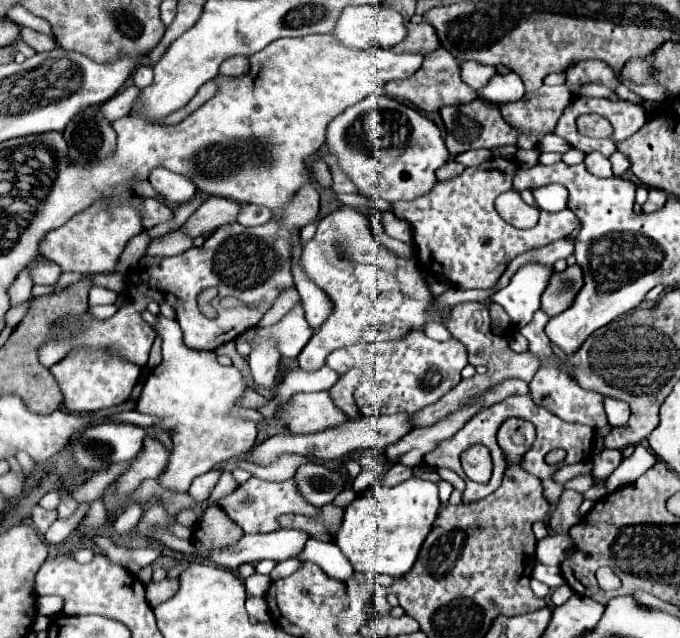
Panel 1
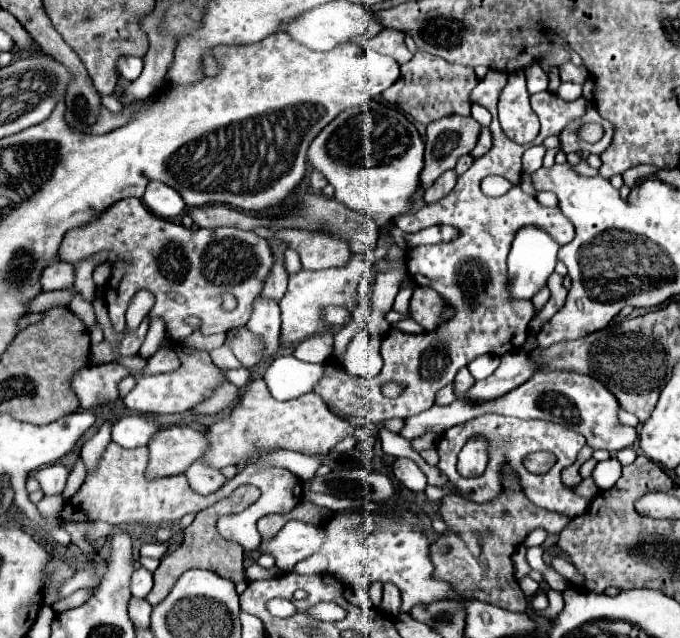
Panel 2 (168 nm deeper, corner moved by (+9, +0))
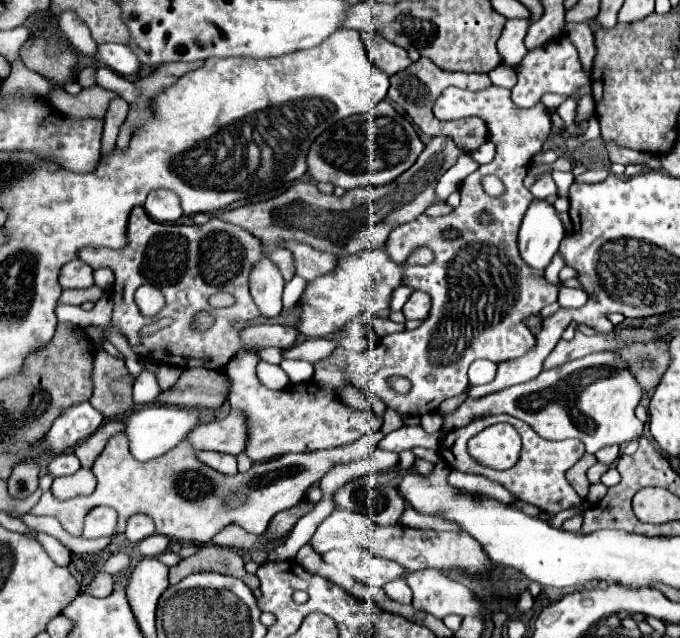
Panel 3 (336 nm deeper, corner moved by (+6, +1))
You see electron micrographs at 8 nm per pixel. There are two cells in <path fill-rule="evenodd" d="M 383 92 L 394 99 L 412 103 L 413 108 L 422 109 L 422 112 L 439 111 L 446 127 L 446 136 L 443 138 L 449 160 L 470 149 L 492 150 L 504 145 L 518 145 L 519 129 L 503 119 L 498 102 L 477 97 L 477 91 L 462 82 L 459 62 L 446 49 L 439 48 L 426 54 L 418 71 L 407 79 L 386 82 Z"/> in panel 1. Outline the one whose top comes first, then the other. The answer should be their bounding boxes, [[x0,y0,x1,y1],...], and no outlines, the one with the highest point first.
[[383,48,477,113],[439,97,519,160]]

